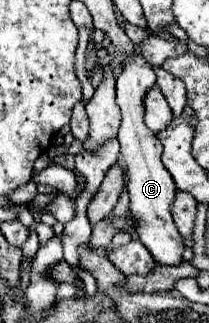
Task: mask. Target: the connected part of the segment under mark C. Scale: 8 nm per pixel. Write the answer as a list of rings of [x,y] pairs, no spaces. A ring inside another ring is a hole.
[[[137,55],[133,61],[129,61],[121,75],[117,77],[117,105],[121,107],[121,125],[119,125],[119,143],[121,143],[121,163],[127,169],[129,177],[129,215],[133,221],[133,229],[139,237],[139,241],[149,249],[157,265],[178,265],[182,260],[185,243],[179,231],[175,231],[175,221],[171,215],[171,203],[175,201],[177,187],[169,175],[169,171],[161,163],[161,151],[163,145],[159,143],[157,135],[147,129],[145,125],[145,107],[143,99],[147,91],[155,85],[155,73],[151,65]]]

